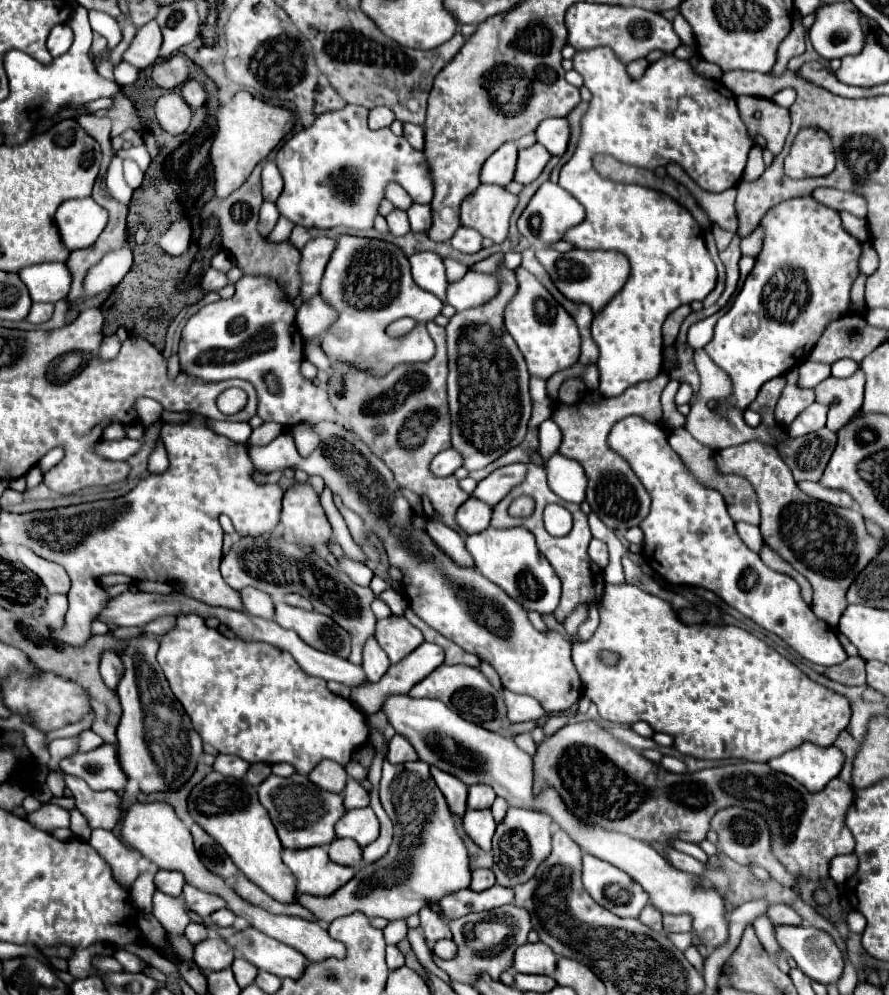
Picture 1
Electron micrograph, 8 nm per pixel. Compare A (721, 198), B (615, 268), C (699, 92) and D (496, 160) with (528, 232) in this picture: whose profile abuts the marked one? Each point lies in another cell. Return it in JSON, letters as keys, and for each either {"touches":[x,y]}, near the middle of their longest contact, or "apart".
{"A":"apart","B":{"touches":[541,248]},"C":{"touches":[578,202]},"D":"apart"}

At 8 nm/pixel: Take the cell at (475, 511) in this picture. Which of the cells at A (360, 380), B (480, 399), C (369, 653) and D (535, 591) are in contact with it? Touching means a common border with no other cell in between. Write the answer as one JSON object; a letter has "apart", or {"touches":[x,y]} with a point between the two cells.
{"A":{"touches":[456,511]},"B":"apart","C":"apart","D":{"touches":[477,532]}}

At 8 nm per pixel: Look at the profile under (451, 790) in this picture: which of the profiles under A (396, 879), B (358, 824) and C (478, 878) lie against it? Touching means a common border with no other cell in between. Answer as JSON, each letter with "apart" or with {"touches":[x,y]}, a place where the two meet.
{"A":{"touches":[440,792]},"B":"apart","C":"apart"}

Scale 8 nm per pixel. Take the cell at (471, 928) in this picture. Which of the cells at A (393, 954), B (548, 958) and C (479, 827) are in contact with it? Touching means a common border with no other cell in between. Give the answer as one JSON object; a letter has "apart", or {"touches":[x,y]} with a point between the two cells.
{"A":"apart","B":{"touches":[514,953]},"C":"apart"}

